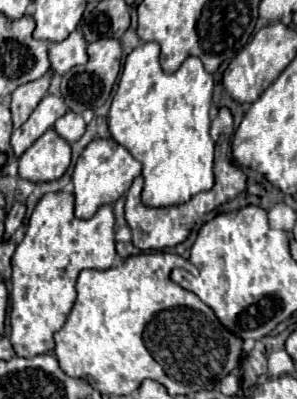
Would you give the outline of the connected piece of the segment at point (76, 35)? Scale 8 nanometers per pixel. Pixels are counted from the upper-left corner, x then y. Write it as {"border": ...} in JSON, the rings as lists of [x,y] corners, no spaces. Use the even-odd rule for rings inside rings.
{"border":[[[74,31],[68,35],[68,39],[50,45],[50,63],[58,75],[68,73],[74,65],[84,65],[86,61],[86,39],[80,31]]]}

